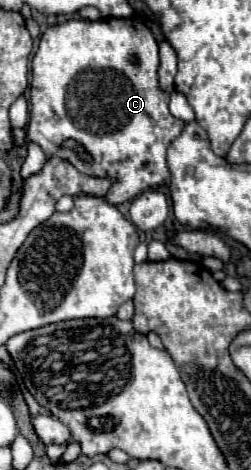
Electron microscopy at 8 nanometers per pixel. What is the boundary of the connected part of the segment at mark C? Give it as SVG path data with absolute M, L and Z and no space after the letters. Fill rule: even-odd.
M137 16L103 18L97 22L69 20L47 28L31 60L33 82L31 82L31 118L27 126L27 138L31 142L37 142L47 156L59 154L83 174L111 178L113 186L105 196L109 204L121 204L125 200L133 200L139 192L163 184L169 178L165 162L167 146L181 134L185 122L169 114L167 108L169 94L159 90L157 66L159 66L157 40ZM131 54L137 56L137 64L129 62ZM69 138L85 148L85 152L91 156L87 162L75 150L61 148L61 144Z

